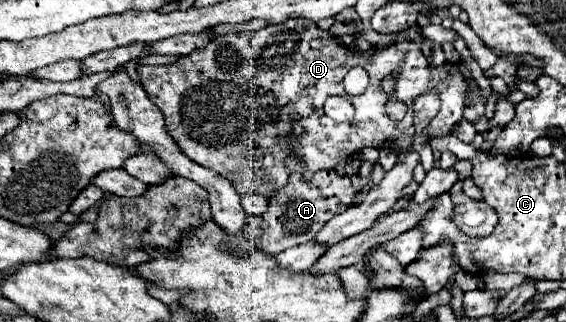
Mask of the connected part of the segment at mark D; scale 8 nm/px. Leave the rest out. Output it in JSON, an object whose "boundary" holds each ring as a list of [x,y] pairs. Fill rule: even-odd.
{"boundary":[[[305,20],[301,26],[305,28],[285,30],[281,26],[281,32],[273,32],[265,26],[259,32],[215,36],[207,46],[197,48],[187,56],[179,56],[177,62],[163,66],[137,66],[145,92],[165,116],[167,132],[193,162],[219,174],[239,174],[249,166],[273,168],[267,172],[265,186],[259,182],[257,174],[253,174],[251,180],[241,182],[241,186],[249,192],[271,192],[271,188],[279,190],[287,186],[289,176],[281,162],[285,148],[295,148],[297,154],[305,158],[305,180],[311,180],[317,170],[333,170],[339,162],[355,156],[365,146],[381,148],[399,138],[405,138],[409,144],[413,136],[413,102],[427,90],[435,88],[443,104],[443,118],[435,118],[429,124],[431,136],[449,134],[463,118],[467,84],[455,64],[447,64],[447,70],[445,66],[429,70],[429,62],[423,52],[401,34],[394,37],[387,52],[369,50],[355,54],[349,48],[341,48],[335,36],[319,38],[321,28],[317,24]],[[351,66],[363,66],[369,72],[371,82],[365,94],[351,96],[351,102],[355,104],[355,118],[339,124],[325,116],[323,102],[333,94],[347,96],[341,80]],[[388,76],[397,78],[395,98],[409,106],[407,116],[399,122],[393,122],[387,116],[385,102],[389,96],[379,90],[379,80]],[[293,122],[301,122],[303,126],[299,140],[293,138]],[[261,140],[269,140],[269,146],[261,148]],[[265,150],[269,150],[269,156],[259,154]]]}

